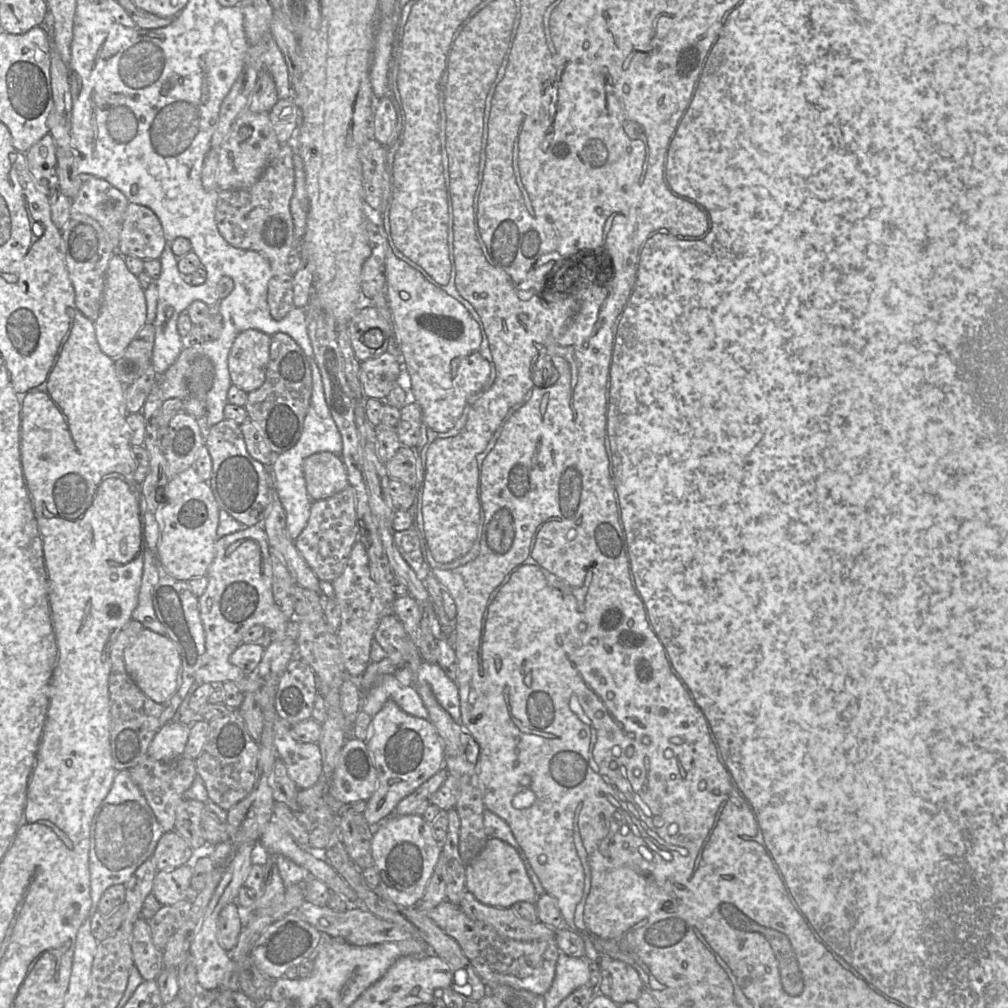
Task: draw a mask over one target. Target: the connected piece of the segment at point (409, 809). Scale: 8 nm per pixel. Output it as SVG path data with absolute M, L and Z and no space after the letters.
M441 769L415 791L404 797L395 807L391 816L422 815L430 803L431 795L436 792L449 775L447 769Z

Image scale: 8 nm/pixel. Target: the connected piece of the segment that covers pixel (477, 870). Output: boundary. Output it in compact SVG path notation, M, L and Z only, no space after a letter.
M489 838L481 852L466 865L466 889L484 904L505 908L521 901L535 904L539 897L519 852L496 838Z

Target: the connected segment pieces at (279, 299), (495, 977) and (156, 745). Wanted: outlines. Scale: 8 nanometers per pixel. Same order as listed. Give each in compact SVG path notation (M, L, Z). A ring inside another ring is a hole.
M292 142L281 145L276 157L251 187L220 191L215 212L219 232L230 245L258 252L269 261L272 273L268 282L267 302L270 314L276 320L284 318L295 307L294 275L288 273L287 267L290 256L298 251L299 243L290 211L295 187L295 154Z
M421 899L415 906L460 945L463 953L486 985L503 984L541 996L544 996L551 988L560 955L554 937L526 942L503 937L492 927L471 919L459 905L453 905L447 900L428 909L428 904Z
M169 722L160 727L153 738L148 756L156 761L170 761L184 755L190 725Z

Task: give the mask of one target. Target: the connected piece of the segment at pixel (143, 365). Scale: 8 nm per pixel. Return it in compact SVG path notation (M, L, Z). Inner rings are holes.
M146 323L126 350L114 359L116 373L124 385L130 385L152 366L155 327Z

